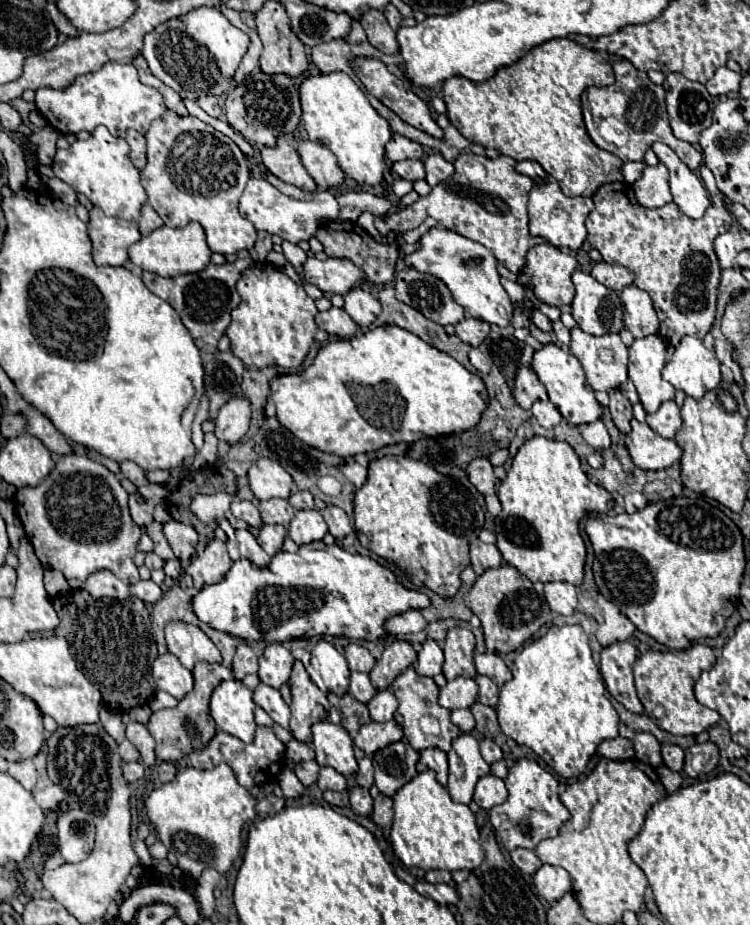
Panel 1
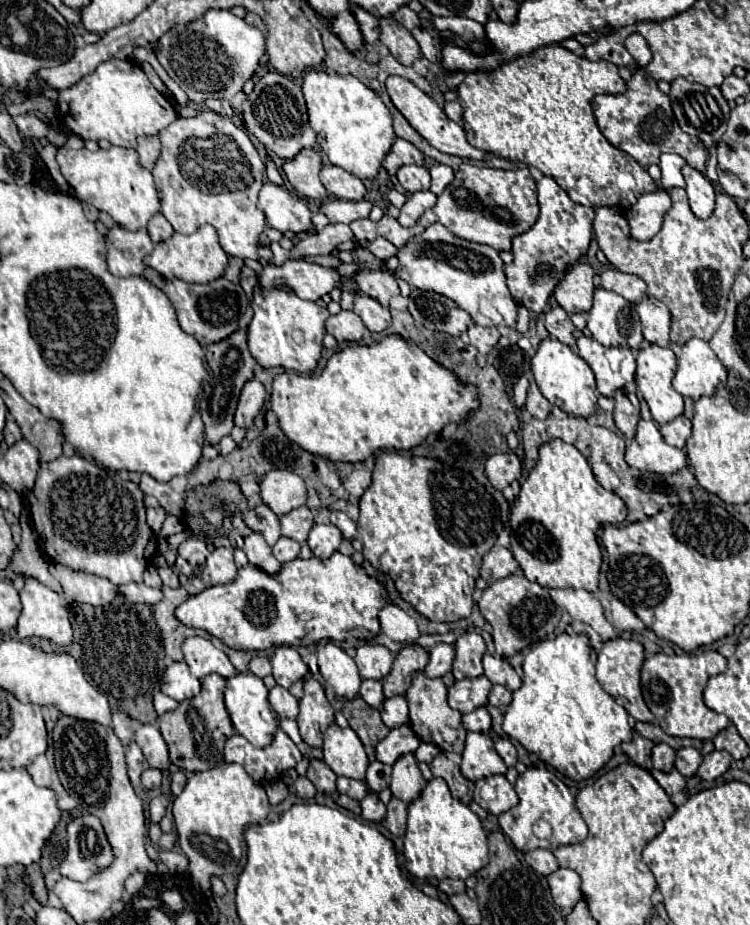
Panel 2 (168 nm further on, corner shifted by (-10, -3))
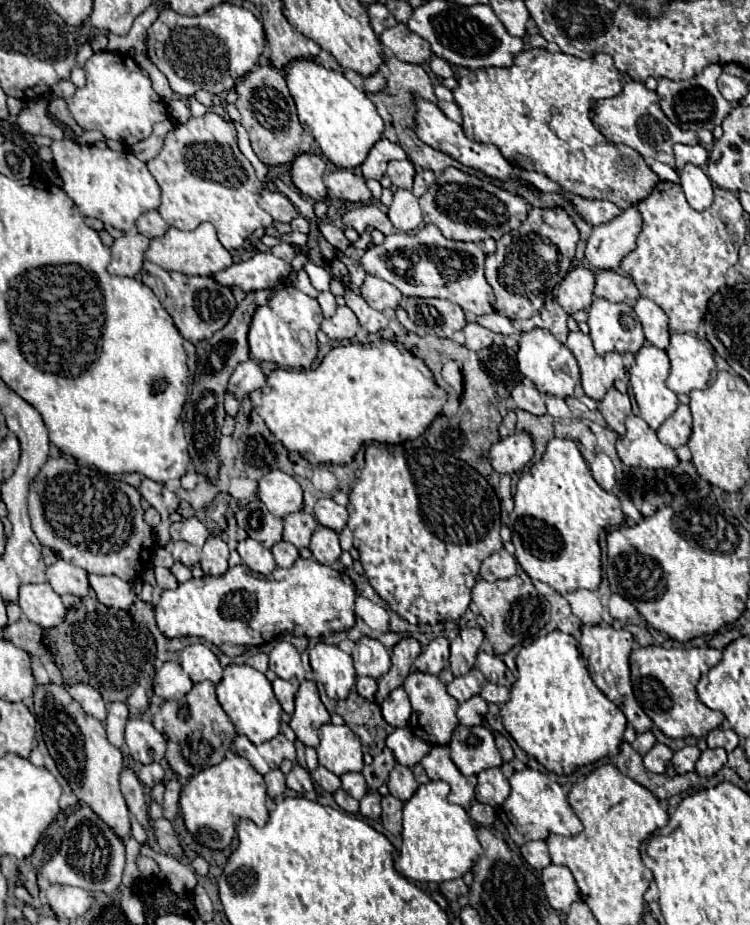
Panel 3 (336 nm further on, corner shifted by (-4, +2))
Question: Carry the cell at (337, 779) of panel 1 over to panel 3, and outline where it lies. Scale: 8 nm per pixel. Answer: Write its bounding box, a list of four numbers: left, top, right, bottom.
[341,772,367,800]

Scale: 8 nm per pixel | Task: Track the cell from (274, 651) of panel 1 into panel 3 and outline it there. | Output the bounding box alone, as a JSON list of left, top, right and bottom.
[269,642,305,680]

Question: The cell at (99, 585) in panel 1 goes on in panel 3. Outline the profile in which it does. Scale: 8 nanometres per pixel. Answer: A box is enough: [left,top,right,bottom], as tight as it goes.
[47,560,91,598]

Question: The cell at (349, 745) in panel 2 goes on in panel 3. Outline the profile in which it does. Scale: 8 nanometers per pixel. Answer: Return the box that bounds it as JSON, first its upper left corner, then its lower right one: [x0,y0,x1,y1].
[317,724,363,776]

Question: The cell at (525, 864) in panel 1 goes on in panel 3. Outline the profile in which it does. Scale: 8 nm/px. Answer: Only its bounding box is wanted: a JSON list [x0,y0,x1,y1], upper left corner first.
[521,840,551,870]

